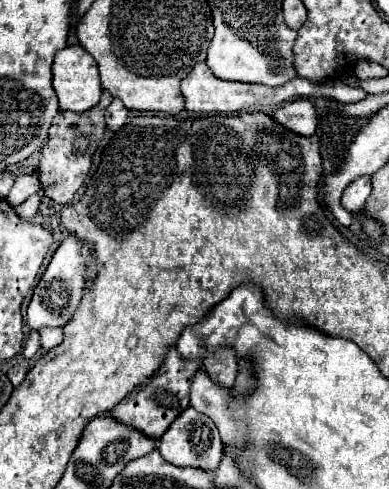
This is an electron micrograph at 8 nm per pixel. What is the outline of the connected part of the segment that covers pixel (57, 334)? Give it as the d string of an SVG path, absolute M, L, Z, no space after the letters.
M43 328L43 330L39 330L39 338L41 338L43 350L51 350L63 340L63 332L61 332L61 328Z

